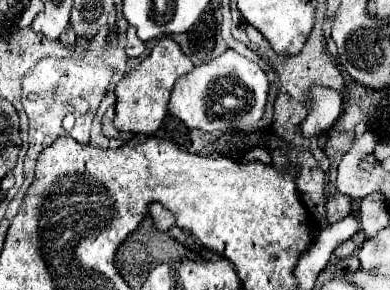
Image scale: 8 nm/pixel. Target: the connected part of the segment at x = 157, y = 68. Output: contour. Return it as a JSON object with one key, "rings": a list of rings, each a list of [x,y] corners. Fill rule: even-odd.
{"rings":[[[169,36],[159,38],[151,54],[133,72],[123,76],[123,80],[115,88],[115,96],[117,96],[115,128],[121,132],[135,132],[135,134],[141,132],[151,136],[167,116],[167,104],[175,80],[191,70],[193,70],[193,62],[181,52],[179,44]]]}

